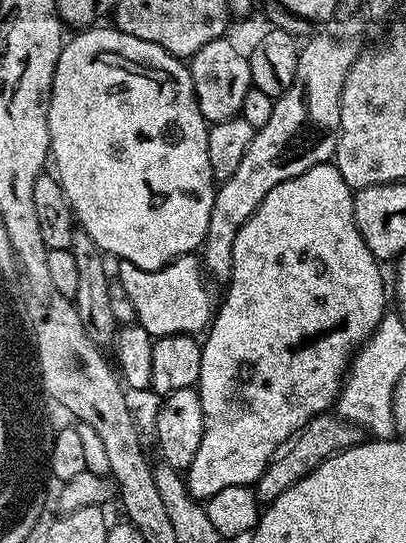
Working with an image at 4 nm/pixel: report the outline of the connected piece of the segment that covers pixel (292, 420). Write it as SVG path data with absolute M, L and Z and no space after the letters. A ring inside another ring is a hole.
M335 164L315 166L302 172L302 176L294 176L290 180L278 184L278 188L270 188L270 192L266 192L266 200L262 200L262 204L258 204L254 216L250 216L250 220L246 220L246 224L242 224L242 228L234 240L232 278L226 284L228 295L225 296L221 306L219 303L218 309L203 335L200 347L202 372L198 389L204 413L204 431L198 453L194 455L194 460L188 465L186 471L188 491L193 498L207 500L213 498L218 492L222 492L222 488L255 484L277 451L289 439L299 434L311 418L317 418L320 414L333 409L336 399L340 396L340 388L344 385L344 375L348 373L350 363L353 361L354 352L359 351L364 343L372 337L378 324L384 318L386 307L384 307L384 278L380 275L381 263L372 255L370 248L366 248L366 240L362 240L360 229L356 226L354 204L352 203L353 193L352 187L346 184L346 180L342 180Z

